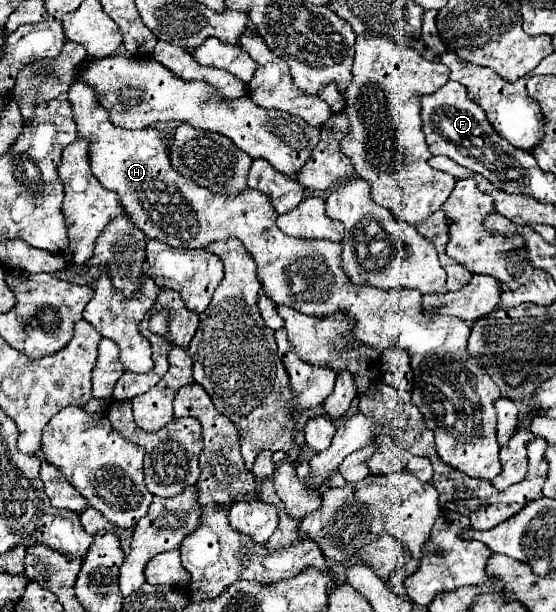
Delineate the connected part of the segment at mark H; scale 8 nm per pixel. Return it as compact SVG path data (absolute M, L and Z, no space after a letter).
M73 80L69 102L73 106L77 136L91 142L91 172L107 190L117 192L123 210L147 238L161 240L169 246L205 248L209 242L235 236L257 262L259 282L275 304L291 306L315 318L341 310L355 318L355 340L359 344L373 346L377 352L393 344L403 346L411 354L415 372L411 400L423 414L425 426L435 432L439 458L471 478L493 480L501 474L497 414L493 410L493 402L497 402L501 392L485 368L467 352L467 338L471 334L467 322L443 314L423 314L421 292L411 288L387 292L373 286L353 286L341 270L341 242L283 234L275 224L277 212L271 200L257 190L247 188L237 196L221 196L185 180L173 170L167 158L161 130L125 130L113 126L107 110L97 106L95 92L83 86L81 80Z

